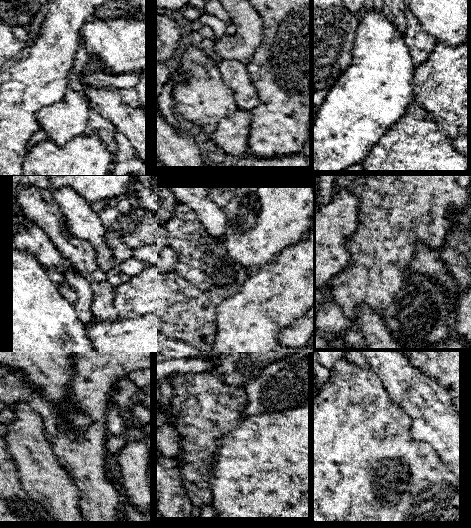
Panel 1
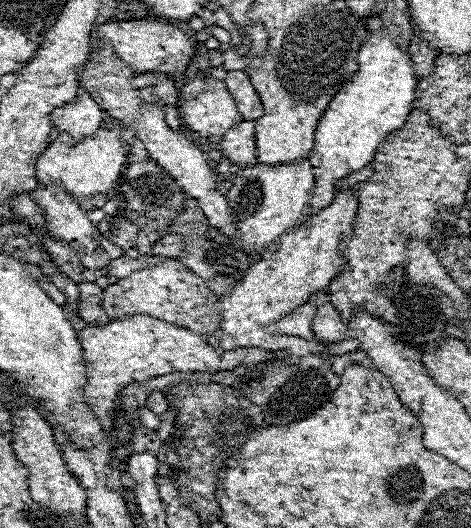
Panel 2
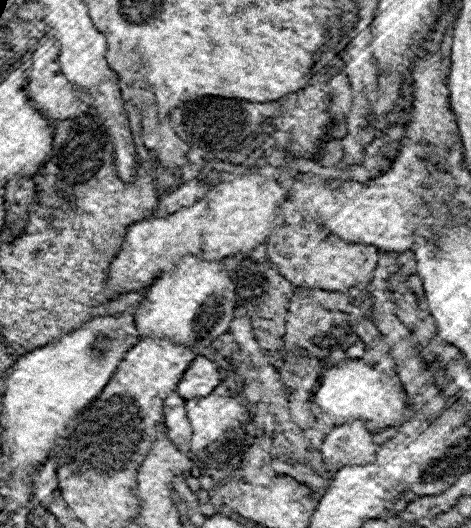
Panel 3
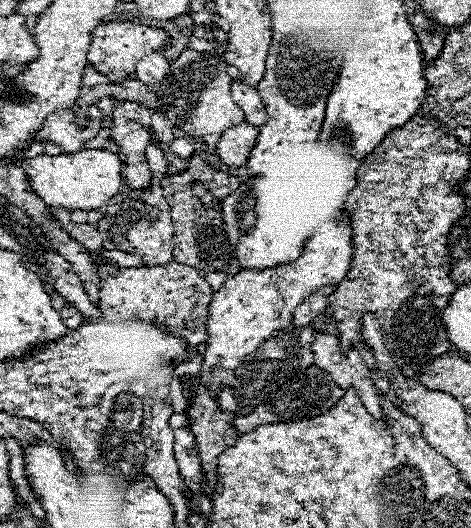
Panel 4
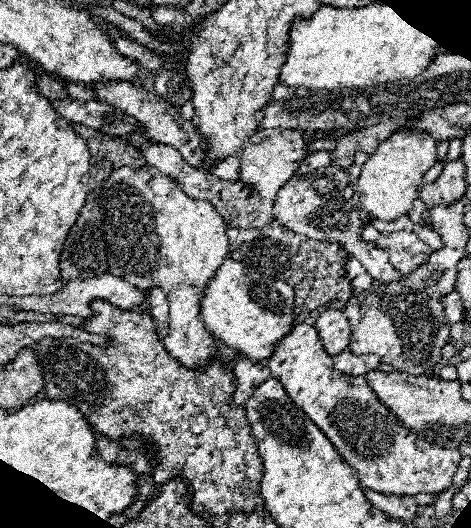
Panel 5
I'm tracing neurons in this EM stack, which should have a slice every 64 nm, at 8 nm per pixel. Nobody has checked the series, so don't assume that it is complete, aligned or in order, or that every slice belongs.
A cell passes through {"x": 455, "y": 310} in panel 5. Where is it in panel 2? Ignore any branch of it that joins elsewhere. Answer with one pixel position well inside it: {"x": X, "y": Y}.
{"x": 166, "y": 92}

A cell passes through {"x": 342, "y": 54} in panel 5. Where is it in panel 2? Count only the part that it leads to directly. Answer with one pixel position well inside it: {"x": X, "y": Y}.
{"x": 14, "y": 326}

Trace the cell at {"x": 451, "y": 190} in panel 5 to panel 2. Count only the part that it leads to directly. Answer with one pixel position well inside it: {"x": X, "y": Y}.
{"x": 81, "y": 117}

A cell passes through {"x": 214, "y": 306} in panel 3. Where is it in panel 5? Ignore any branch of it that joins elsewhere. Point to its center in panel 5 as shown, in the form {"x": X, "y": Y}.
{"x": 252, "y": 315}

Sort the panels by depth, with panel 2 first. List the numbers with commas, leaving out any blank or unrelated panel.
2, 1, 3, 4, 5

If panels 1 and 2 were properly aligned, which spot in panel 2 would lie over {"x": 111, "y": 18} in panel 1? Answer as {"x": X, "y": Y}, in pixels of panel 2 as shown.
{"x": 123, "y": 20}

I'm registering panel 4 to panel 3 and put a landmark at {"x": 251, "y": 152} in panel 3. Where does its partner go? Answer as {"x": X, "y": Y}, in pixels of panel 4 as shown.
{"x": 253, "y": 376}

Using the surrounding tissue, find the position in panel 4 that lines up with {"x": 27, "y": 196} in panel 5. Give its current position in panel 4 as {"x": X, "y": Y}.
{"x": 295, "y": 475}

